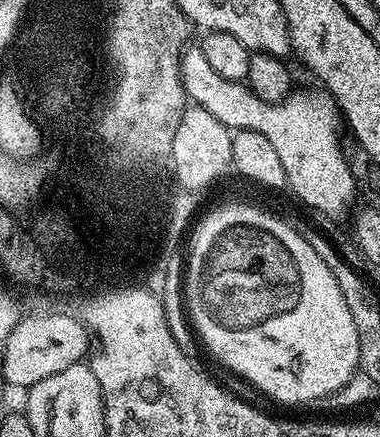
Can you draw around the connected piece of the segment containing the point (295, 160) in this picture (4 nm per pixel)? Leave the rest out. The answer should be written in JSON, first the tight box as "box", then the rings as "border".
{"box":[180,46,356,216],"border":[[[198,46],[187,47],[181,53],[180,71],[186,95],[197,107],[208,110],[208,114],[212,114],[212,118],[219,120],[226,128],[256,130],[256,134],[264,134],[264,138],[272,142],[280,158],[280,166],[284,166],[289,191],[294,191],[308,207],[326,216],[342,216],[355,207],[356,189],[352,170],[344,148],[342,152],[342,140],[338,137],[340,113],[329,92],[294,90],[279,104],[269,104],[256,98],[245,83],[220,78],[220,74],[208,66]]]}

